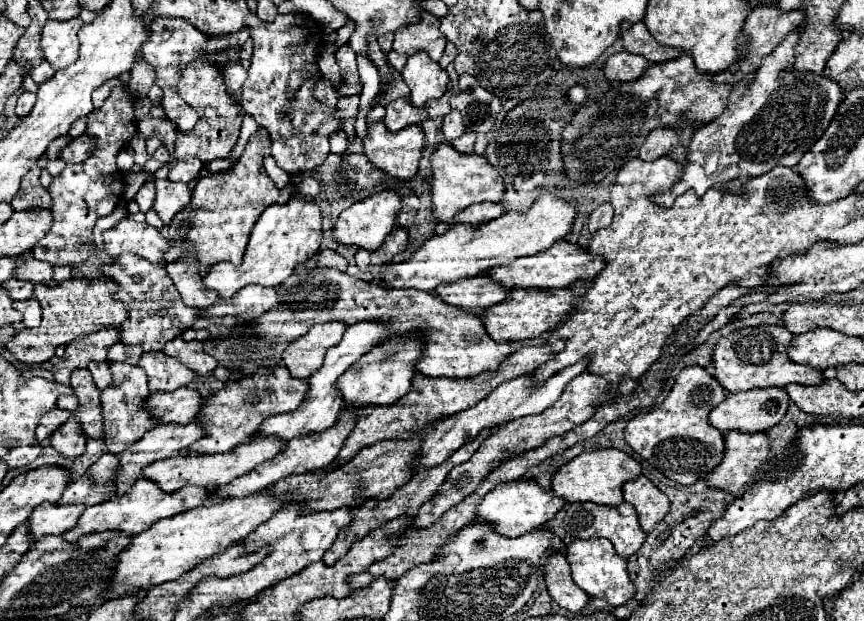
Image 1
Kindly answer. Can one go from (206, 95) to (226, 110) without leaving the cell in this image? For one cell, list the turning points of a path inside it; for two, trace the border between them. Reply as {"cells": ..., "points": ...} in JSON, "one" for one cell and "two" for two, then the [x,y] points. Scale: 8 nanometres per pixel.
{"cells":"one","points":[[217,102]]}

